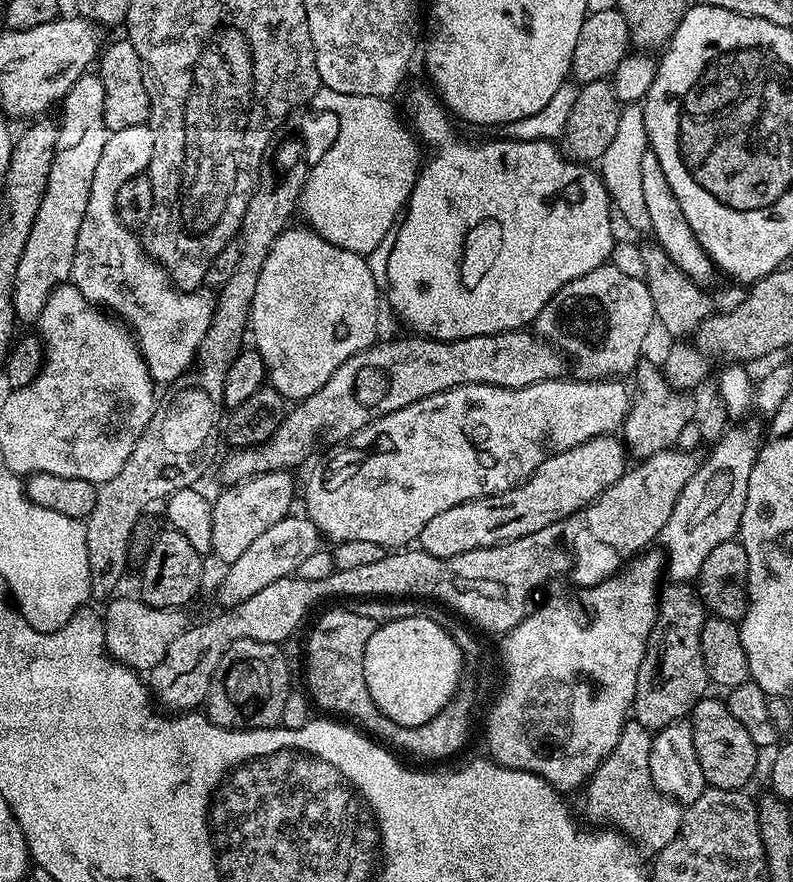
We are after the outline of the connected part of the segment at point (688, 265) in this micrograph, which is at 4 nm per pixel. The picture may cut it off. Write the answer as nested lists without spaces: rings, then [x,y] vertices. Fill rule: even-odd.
[[[651,150],[642,154],[642,191],[655,243],[666,250],[668,257],[691,280],[705,282],[704,280],[710,279],[712,272],[714,273],[713,262],[706,250],[702,250],[698,238],[694,238],[690,222],[686,222],[686,214],[682,214],[682,206],[678,206],[678,198],[674,198],[674,190],[670,190],[670,182],[666,182],[666,174],[662,174],[662,162],[658,162],[658,154]]]

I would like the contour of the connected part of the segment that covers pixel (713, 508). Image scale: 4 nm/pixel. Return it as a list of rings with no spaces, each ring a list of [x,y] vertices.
[[[732,426],[711,448],[712,453],[702,460],[694,478],[686,482],[686,490],[682,490],[658,537],[659,543],[664,543],[666,576],[672,582],[695,581],[710,550],[722,542],[737,539],[740,531],[742,510],[746,510],[746,486],[750,486],[750,470],[754,470],[758,451],[758,436],[756,440],[750,429]]]

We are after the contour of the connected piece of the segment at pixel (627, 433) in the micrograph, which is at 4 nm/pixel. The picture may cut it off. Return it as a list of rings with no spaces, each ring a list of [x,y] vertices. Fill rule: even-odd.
[[[642,358],[634,369],[636,388],[634,384],[632,405],[628,408],[628,416],[624,420],[622,429],[622,443],[627,455],[636,456],[637,461],[665,452],[667,448],[676,447],[679,434],[690,422],[689,397],[668,383],[665,373],[661,371],[658,364],[657,368],[654,361]]]

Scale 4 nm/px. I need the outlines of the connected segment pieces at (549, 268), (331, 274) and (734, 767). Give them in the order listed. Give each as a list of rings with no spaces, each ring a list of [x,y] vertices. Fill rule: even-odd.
[[[428,86],[416,88],[409,94],[408,116],[416,120],[414,132],[424,144],[425,142],[437,144],[437,156],[419,169],[416,185],[409,194],[408,203],[399,221],[398,239],[394,242],[393,252],[390,253],[388,267],[387,303],[388,300],[392,303],[393,310],[412,327],[411,331],[415,335],[427,336],[430,340],[465,340],[482,334],[498,334],[523,329],[535,321],[542,306],[546,306],[554,298],[554,294],[562,290],[562,286],[574,282],[574,278],[582,278],[582,274],[590,274],[590,270],[598,266],[609,263],[614,243],[614,235],[612,236],[614,209],[604,179],[595,167],[569,160],[567,155],[550,140],[518,142],[497,138],[497,140],[484,140],[481,144],[463,144],[462,141],[456,140],[455,134],[452,133],[453,121],[450,119],[448,109],[444,107],[435,91]]]
[[[308,226],[296,227],[285,228],[283,234],[274,242],[270,254],[266,254],[266,262],[262,262],[262,274],[258,274],[258,286],[254,289],[254,298],[250,309],[250,336],[251,339],[252,336],[256,339],[254,351],[262,358],[267,383],[271,387],[277,388],[280,395],[288,402],[302,402],[307,396],[314,394],[314,390],[322,387],[334,374],[334,370],[338,370],[338,366],[342,366],[342,362],[346,362],[346,358],[354,358],[354,354],[364,352],[377,343],[376,331],[380,328],[380,300],[382,304],[381,285],[374,282],[374,274],[370,274],[370,266],[363,255],[332,245],[326,238]]]
[[[711,698],[698,701],[690,713],[690,723],[694,734],[694,750],[704,771],[705,785],[718,790],[743,789],[743,784],[756,772],[758,749],[750,734],[746,734],[742,722],[730,714],[727,703],[723,699]]]

